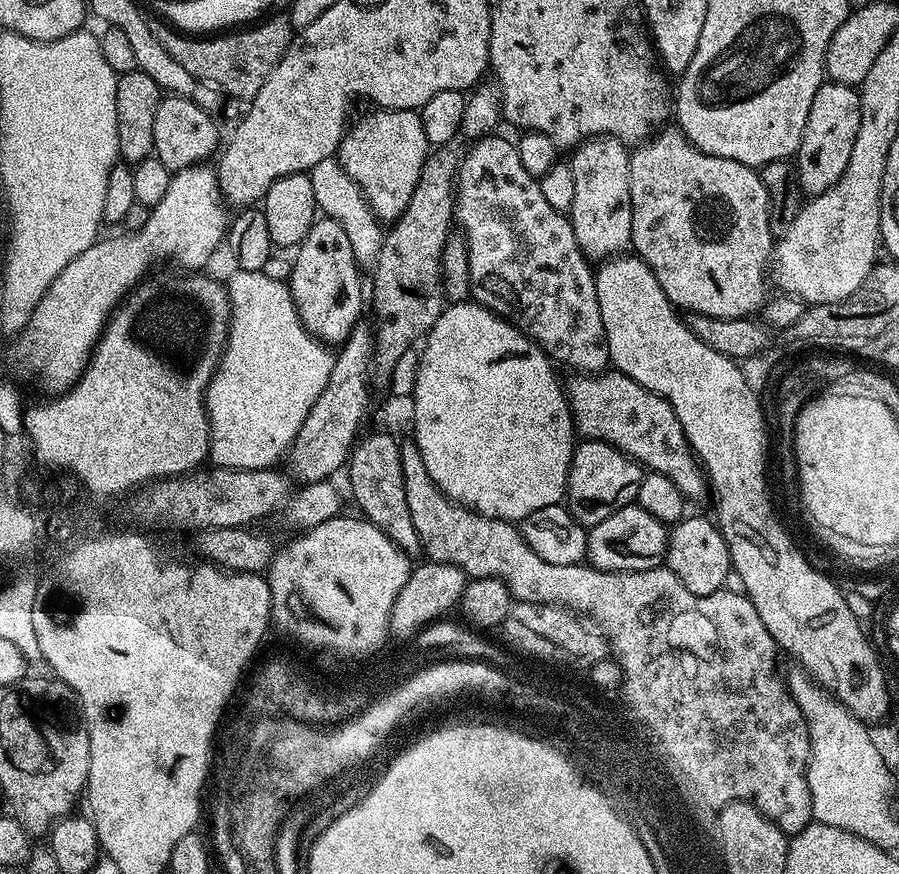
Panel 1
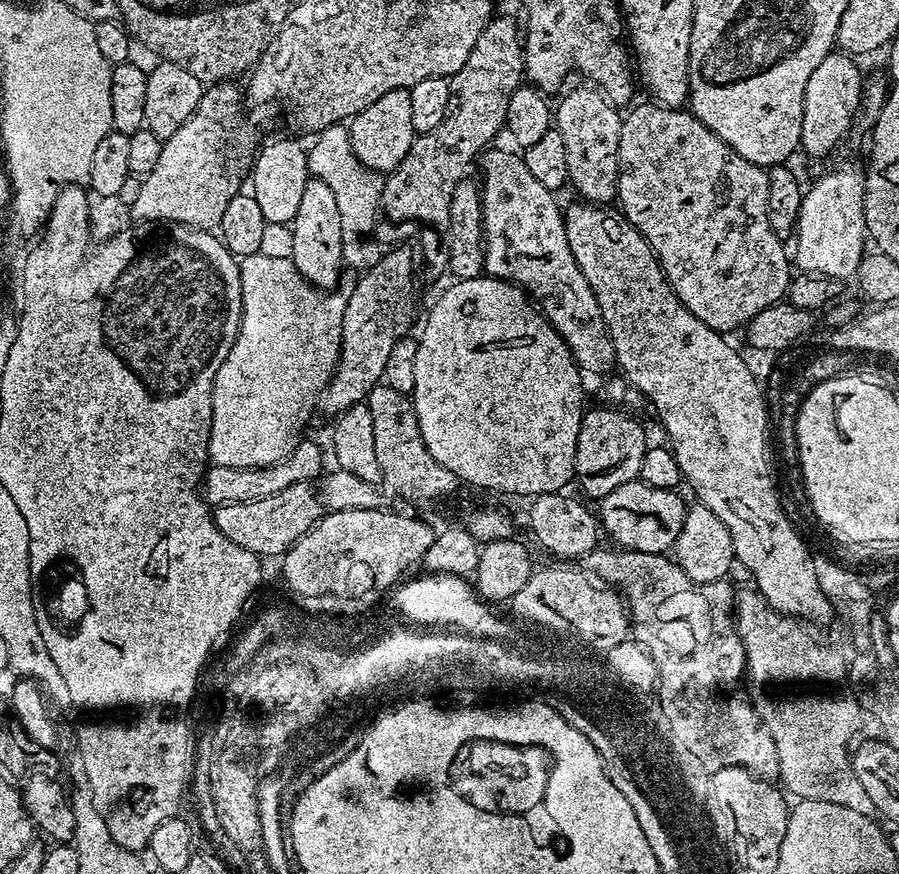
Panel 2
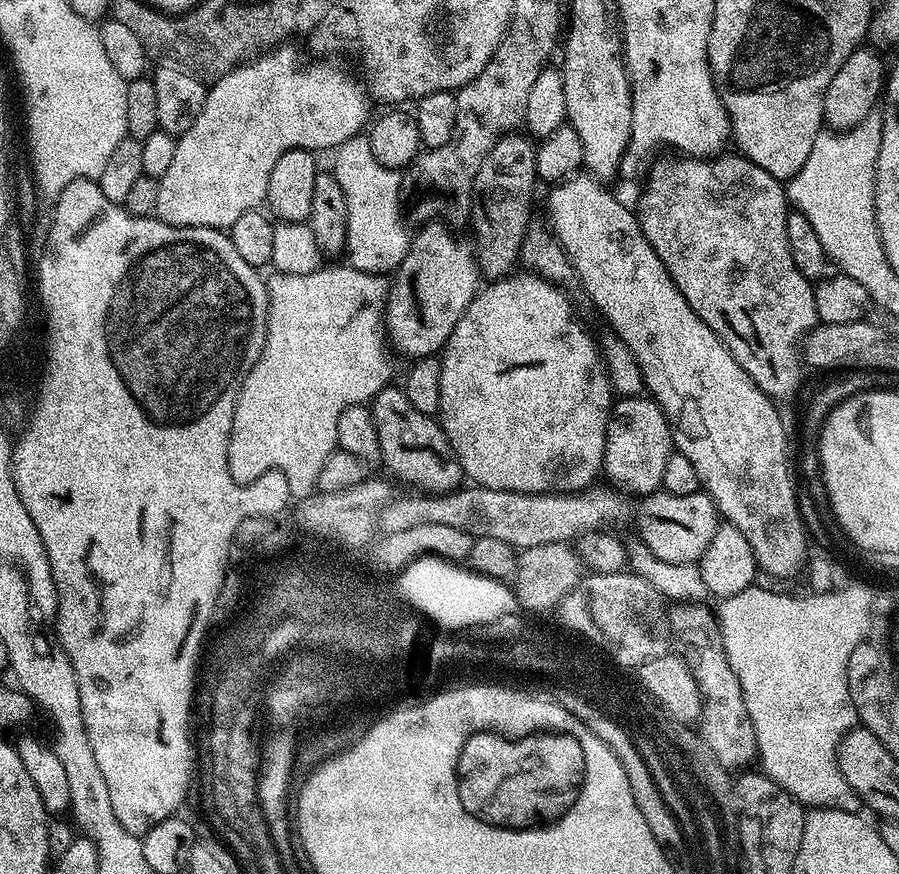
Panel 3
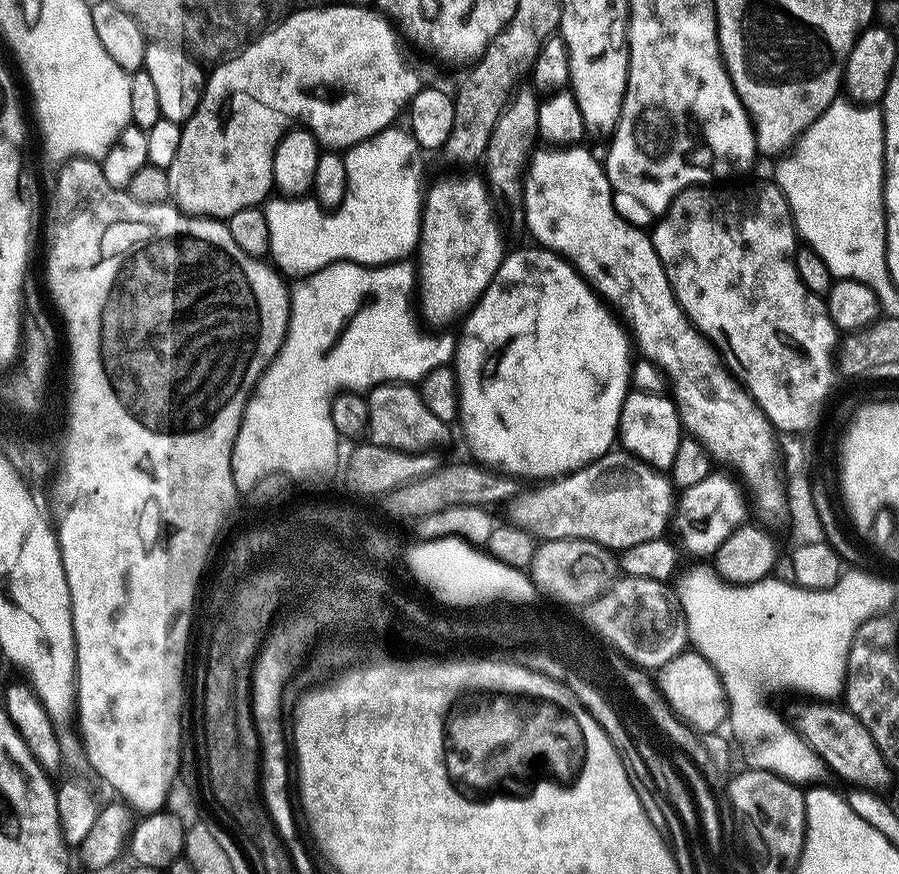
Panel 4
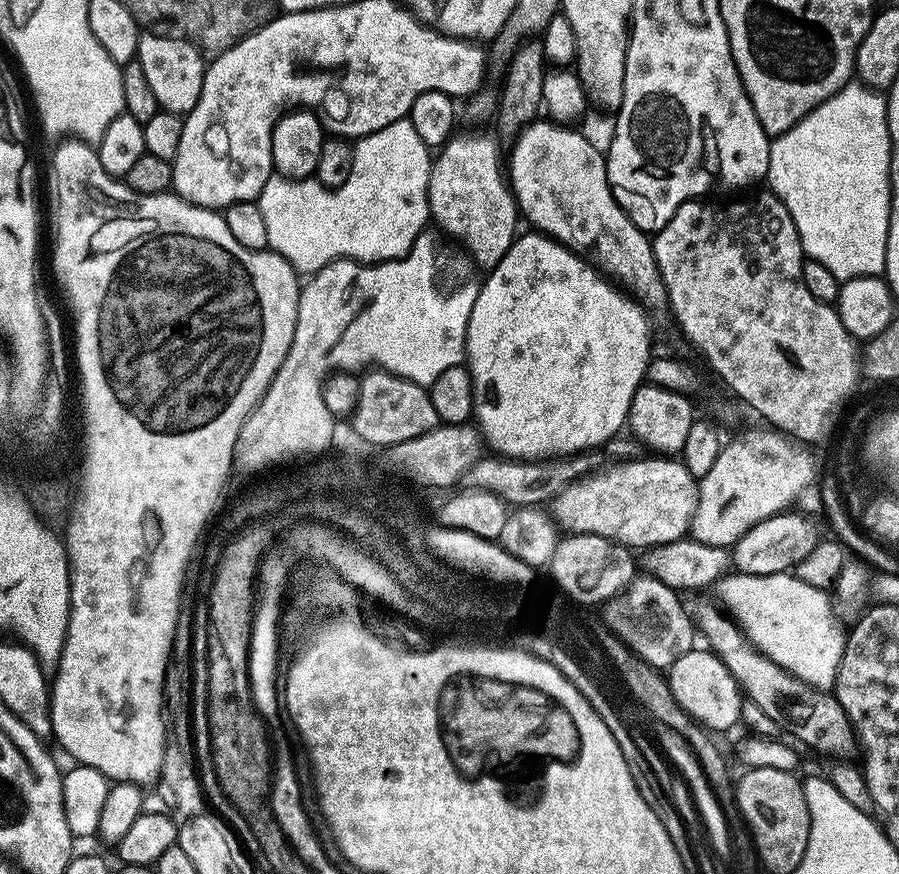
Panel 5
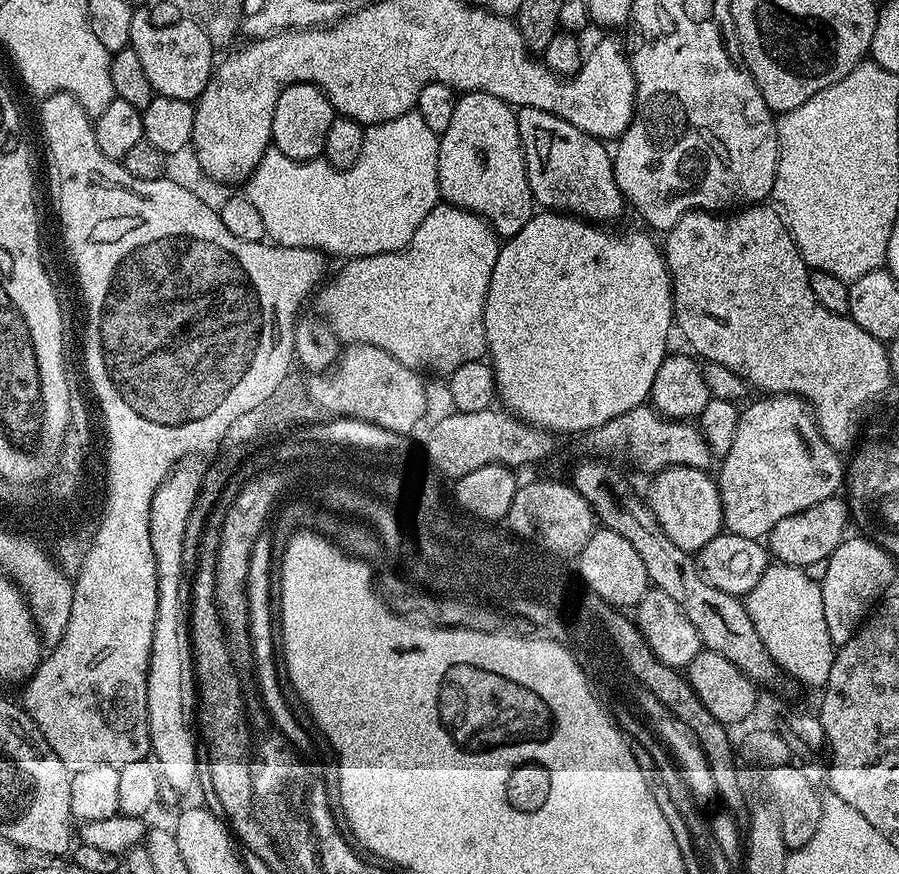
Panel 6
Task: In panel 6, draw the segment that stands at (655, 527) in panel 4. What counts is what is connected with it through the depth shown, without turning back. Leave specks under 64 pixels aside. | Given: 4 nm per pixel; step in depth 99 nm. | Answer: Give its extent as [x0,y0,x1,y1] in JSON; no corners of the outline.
[646,466,724,554]

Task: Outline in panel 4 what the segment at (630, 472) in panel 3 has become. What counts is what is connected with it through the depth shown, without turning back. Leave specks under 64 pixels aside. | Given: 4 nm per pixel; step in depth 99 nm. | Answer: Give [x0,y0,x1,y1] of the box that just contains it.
[618,390,681,470]

